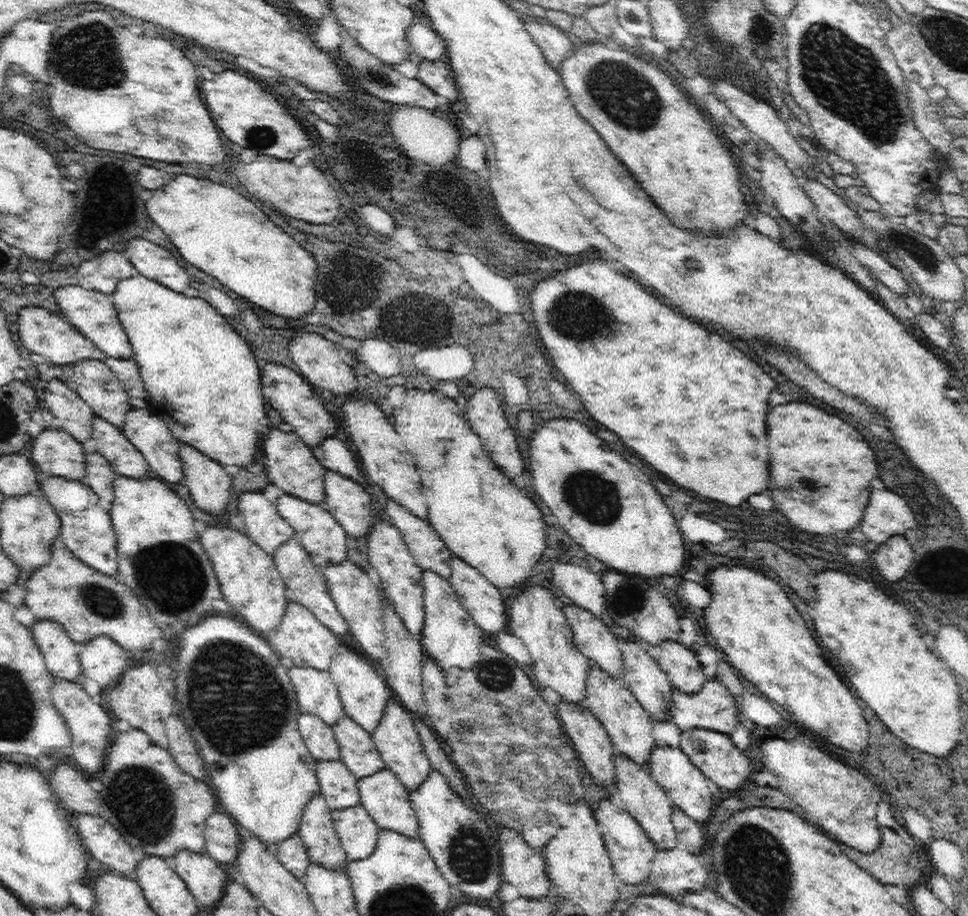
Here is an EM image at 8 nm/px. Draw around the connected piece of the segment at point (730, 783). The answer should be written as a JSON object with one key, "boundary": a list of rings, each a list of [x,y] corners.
{"boundary":[[[691,728],[681,732],[680,749],[686,753],[690,762],[704,774],[706,778],[716,783],[720,790],[738,790],[750,774],[750,762],[730,739],[730,735],[722,732]]]}

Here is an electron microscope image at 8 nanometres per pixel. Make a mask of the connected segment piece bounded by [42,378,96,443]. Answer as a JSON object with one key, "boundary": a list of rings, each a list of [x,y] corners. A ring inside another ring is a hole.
{"boundary":[[[54,378],[44,389],[42,406],[61,421],[62,429],[78,442],[86,442],[92,436],[92,420],[96,414],[76,391],[65,382]]]}

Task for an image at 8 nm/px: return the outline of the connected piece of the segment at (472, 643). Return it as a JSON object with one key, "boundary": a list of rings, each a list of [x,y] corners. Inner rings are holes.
{"boundary":[[[423,570],[423,601],[425,619],[420,634],[425,656],[429,656],[446,673],[452,668],[470,670],[485,648],[482,631],[466,612],[449,580],[431,570]]]}

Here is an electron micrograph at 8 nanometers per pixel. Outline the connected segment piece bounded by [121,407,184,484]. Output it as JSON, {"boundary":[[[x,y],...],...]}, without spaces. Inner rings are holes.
{"boundary":[[[131,408],[126,414],[122,433],[143,454],[149,465],[149,472],[168,484],[182,482],[184,476],[183,463],[180,459],[180,441],[172,436],[168,425],[152,408]]]}

